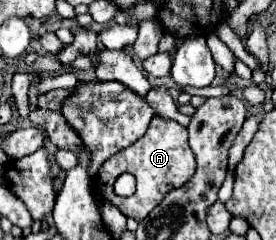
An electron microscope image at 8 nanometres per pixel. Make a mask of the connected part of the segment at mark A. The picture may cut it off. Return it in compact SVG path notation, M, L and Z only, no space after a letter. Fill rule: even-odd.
M156 116L140 140L136 140L132 146L128 146L120 152L116 152L112 158L108 158L98 168L98 172L92 180L92 186L94 186L92 190L94 190L94 196L100 198L102 202L112 202L124 216L130 216L140 222L160 204L160 200L170 190L184 186L184 182L188 182L188 178L192 178L194 170L196 170L196 160L188 146L188 130L174 120ZM124 172L134 174L136 182L138 182L136 192L130 198L122 198L122 196L114 194L114 180Z

